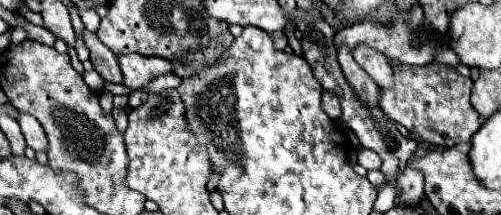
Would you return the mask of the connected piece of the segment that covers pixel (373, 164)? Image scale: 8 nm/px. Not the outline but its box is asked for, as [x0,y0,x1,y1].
[358,149,380,171]

